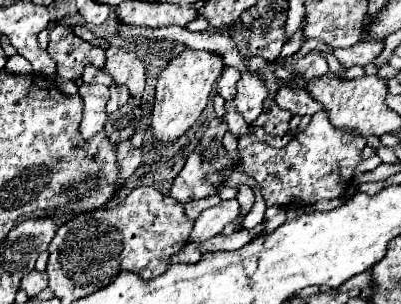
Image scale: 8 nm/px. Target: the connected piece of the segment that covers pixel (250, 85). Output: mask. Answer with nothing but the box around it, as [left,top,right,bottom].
[233,69,269,125]

